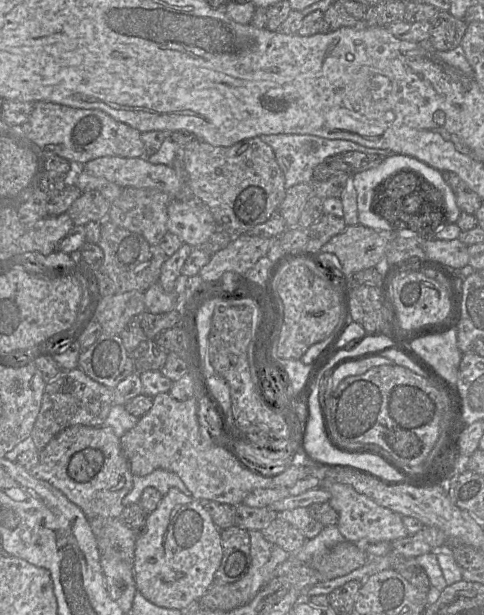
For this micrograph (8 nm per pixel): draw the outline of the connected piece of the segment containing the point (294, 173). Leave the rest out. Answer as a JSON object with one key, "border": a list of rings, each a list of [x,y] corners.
{"border":[[[273,134],[258,137],[272,148],[276,162],[283,173],[286,190],[296,184],[311,183],[311,176],[314,168],[330,156],[353,151],[378,156],[399,155],[389,150],[368,148],[348,140],[327,139],[313,135]]]}

